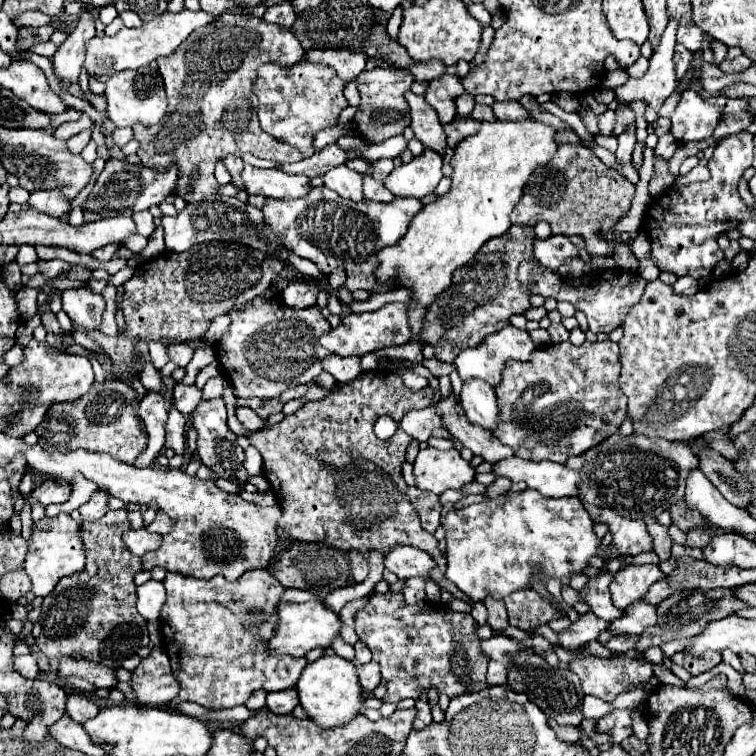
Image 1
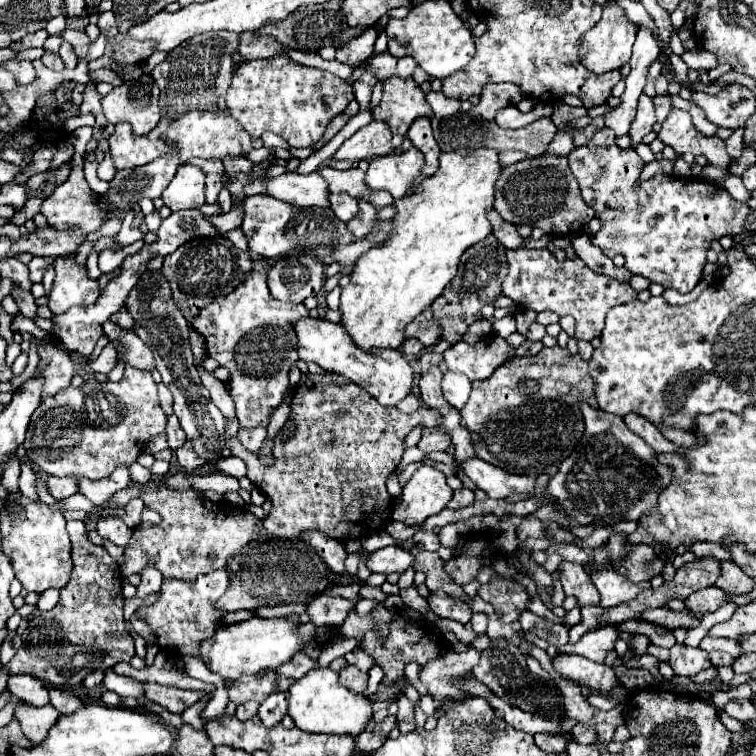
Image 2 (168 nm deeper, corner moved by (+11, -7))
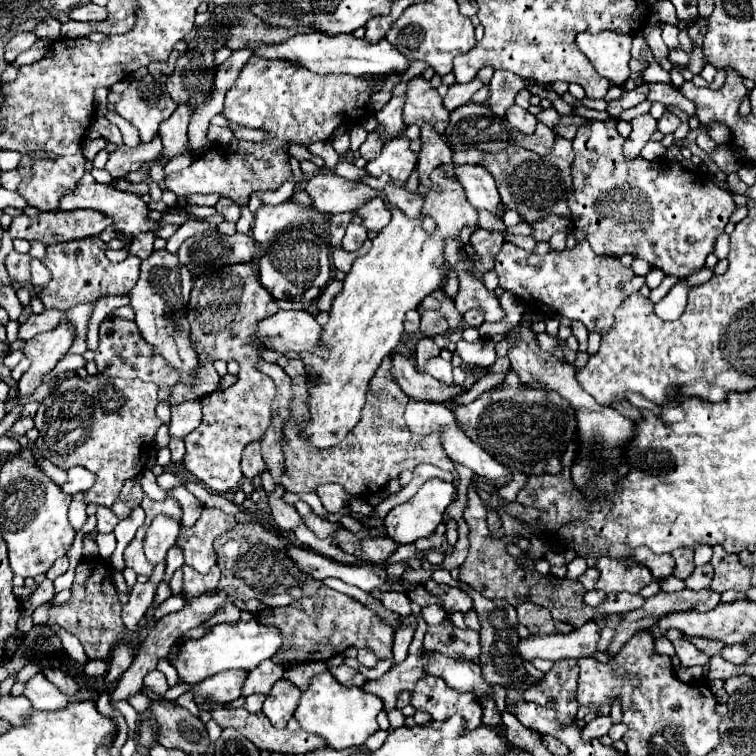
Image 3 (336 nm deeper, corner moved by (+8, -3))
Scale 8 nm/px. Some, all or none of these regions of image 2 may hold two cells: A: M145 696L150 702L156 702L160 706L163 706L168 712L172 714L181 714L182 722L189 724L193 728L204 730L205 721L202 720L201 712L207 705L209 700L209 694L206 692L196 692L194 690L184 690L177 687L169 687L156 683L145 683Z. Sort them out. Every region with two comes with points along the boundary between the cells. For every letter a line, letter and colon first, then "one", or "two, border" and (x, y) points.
A: two, border (208, 697), (204, 696), (190, 705), (181, 714)

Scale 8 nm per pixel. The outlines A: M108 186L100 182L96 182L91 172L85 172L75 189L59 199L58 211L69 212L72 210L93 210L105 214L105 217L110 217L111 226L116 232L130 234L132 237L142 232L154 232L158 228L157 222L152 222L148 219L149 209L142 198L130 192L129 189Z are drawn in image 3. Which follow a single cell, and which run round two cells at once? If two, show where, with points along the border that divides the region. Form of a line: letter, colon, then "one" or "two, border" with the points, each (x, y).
A: one

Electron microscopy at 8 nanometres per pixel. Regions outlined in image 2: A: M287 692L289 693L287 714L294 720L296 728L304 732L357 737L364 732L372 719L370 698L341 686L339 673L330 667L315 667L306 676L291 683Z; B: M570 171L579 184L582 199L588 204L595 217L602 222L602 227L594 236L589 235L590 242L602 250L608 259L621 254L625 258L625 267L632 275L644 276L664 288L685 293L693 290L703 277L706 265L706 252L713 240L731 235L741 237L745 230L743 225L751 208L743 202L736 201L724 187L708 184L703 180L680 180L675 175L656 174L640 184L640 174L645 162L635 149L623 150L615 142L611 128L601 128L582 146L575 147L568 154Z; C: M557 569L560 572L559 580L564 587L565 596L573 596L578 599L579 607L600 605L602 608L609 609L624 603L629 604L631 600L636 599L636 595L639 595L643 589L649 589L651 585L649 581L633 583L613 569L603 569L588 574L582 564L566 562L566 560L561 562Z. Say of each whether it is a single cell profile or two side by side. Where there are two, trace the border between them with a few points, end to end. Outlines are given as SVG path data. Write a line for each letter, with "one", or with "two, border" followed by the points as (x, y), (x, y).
A: one
B: one
C: two, border (591, 574), (591, 581), (598, 592), (599, 604)

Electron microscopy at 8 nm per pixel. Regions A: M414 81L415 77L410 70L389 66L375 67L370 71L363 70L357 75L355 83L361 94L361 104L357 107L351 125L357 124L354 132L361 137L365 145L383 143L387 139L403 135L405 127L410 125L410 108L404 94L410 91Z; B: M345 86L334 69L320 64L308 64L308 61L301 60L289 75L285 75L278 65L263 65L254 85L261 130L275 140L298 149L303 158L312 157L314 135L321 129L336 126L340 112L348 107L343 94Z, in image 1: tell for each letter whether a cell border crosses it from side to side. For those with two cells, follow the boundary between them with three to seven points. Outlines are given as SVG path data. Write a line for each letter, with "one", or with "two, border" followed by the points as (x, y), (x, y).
A: one
B: one

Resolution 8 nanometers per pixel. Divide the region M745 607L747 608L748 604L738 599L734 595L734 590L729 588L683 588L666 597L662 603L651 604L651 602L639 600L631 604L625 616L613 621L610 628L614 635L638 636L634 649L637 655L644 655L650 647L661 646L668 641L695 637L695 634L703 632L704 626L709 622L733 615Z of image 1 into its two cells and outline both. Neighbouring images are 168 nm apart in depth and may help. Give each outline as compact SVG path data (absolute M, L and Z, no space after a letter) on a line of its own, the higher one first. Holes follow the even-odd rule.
M694 588L676 590L666 597L662 603L658 603L658 621L655 626L648 628L638 636L634 649L637 655L644 655L645 651L653 646L661 646L668 641L689 639L695 634L702 633L704 626L709 622L723 619L735 614L740 609L745 609L748 604L734 595L734 590L729 588Z
M639 600L631 604L625 616L610 624L614 635L629 634L640 636L658 621L658 604Z

